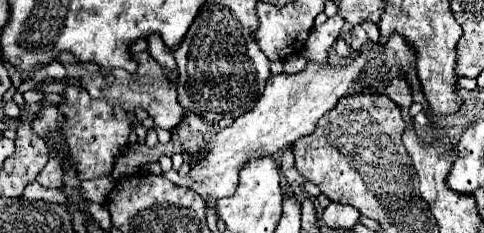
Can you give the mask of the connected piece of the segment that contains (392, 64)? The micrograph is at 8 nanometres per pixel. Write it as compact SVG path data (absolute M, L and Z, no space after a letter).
M394 35L388 39L386 45L376 43L362 47L360 55L352 55L342 67L322 67L316 63L308 63L308 67L302 73L272 75L256 107L246 115L238 117L230 127L220 129L208 141L204 155L190 161L190 171L186 177L178 175L178 171L174 169L162 173L162 177L170 179L178 187L186 187L202 195L204 201L218 201L222 197L230 197L236 191L238 173L246 167L248 161L274 157L278 151L292 147L292 143L300 137L314 133L318 119L326 111L334 109L336 101L344 95L384 93L402 109L410 109L412 95L408 83L406 79L398 79L398 75L402 73L402 69L414 65L414 57L414 49L410 49L410 45L406 45L406 41L400 35Z

